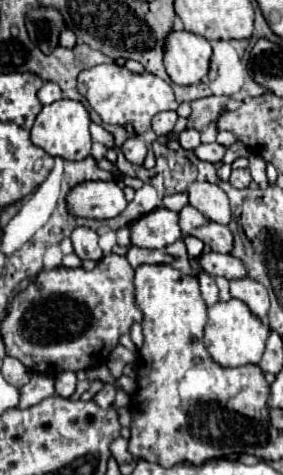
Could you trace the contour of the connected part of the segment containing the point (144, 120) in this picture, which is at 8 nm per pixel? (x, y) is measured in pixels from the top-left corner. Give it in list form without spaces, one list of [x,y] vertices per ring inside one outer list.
[[[111,63],[111,65],[97,65],[91,69],[85,69],[79,75],[77,89],[89,101],[89,105],[101,115],[103,123],[113,123],[113,125],[131,123],[137,135],[151,129],[153,115],[167,109],[177,109],[173,89],[169,83],[149,73],[135,75],[125,65]]]

